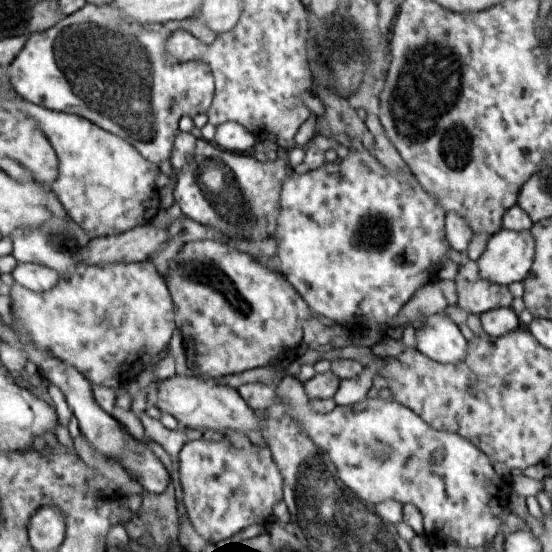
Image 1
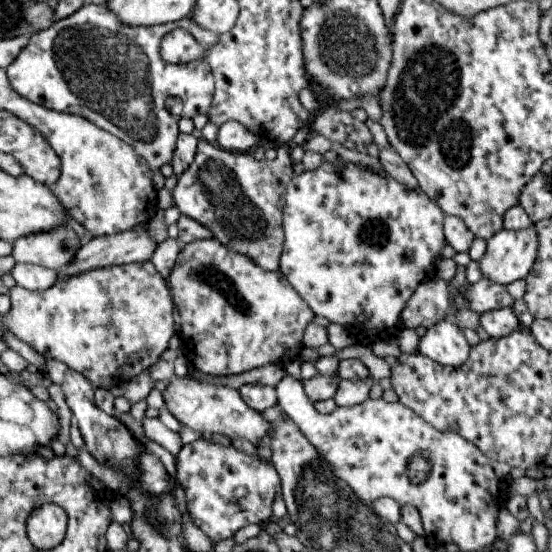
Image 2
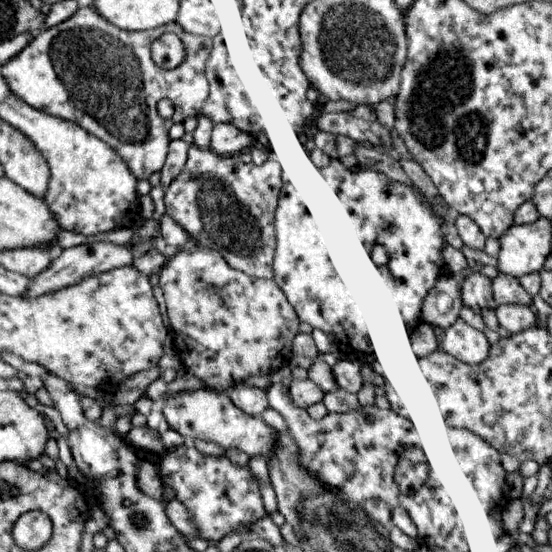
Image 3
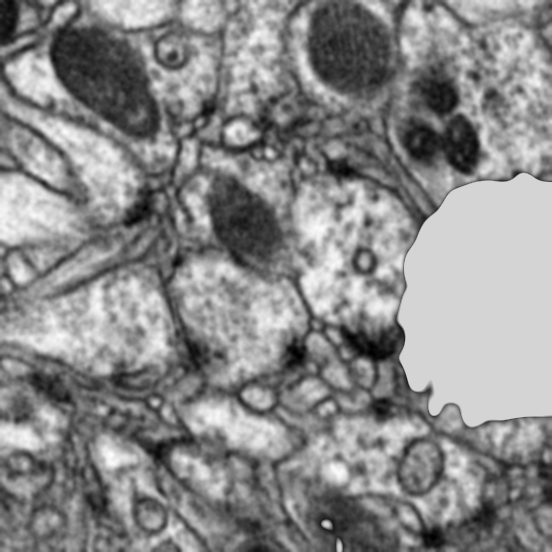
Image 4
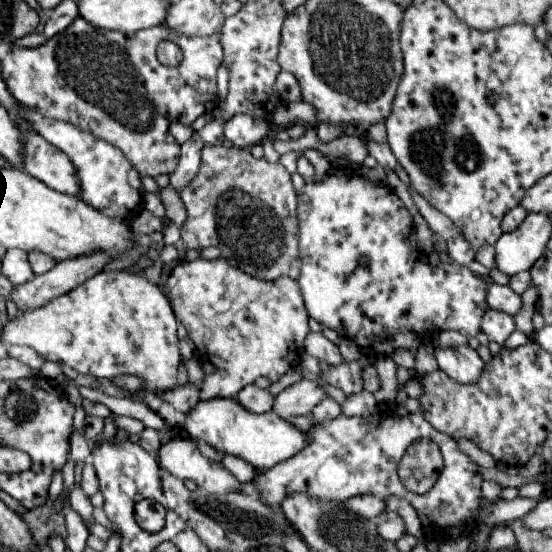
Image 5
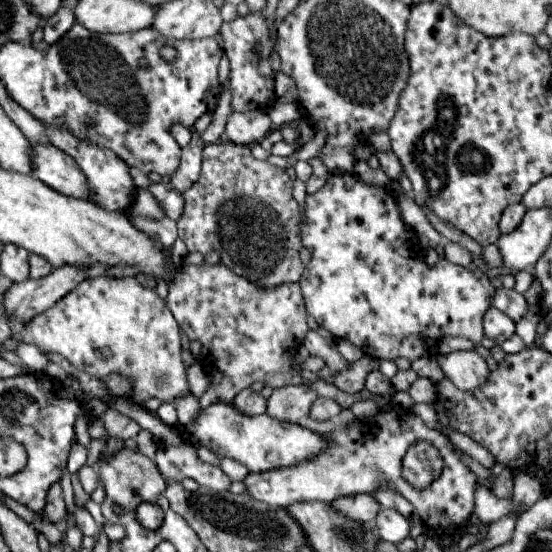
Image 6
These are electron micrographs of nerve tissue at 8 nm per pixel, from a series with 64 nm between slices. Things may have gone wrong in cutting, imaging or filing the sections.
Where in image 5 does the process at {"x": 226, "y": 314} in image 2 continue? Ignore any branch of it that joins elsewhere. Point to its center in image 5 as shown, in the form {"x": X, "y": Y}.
{"x": 243, "y": 329}

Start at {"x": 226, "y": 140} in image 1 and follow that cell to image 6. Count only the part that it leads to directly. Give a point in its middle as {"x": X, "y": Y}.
{"x": 245, "y": 129}

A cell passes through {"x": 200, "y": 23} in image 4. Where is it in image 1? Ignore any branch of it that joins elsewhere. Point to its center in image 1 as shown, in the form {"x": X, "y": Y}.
{"x": 221, "y": 8}

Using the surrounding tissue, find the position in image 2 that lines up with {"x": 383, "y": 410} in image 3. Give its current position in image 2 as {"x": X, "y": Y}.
{"x": 394, "y": 405}

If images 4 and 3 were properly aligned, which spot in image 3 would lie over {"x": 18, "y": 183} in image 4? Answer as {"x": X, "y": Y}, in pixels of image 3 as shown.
{"x": 1, "y": 190}

